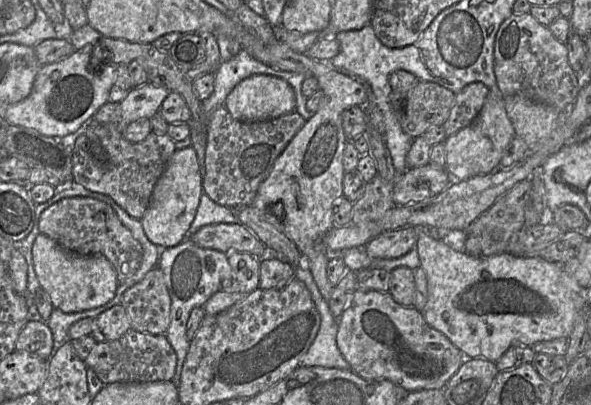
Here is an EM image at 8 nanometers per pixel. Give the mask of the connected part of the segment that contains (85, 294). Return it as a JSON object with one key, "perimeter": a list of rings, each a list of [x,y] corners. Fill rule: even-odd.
{"perimeter":[[[44,234],[32,246],[32,260],[41,288],[49,295],[54,308],[64,313],[94,309],[110,302],[118,287],[117,273],[102,254],[81,255],[68,251]]]}

